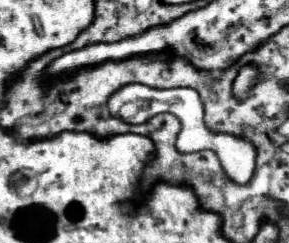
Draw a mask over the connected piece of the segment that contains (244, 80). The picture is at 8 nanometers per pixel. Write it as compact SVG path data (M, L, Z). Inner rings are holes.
M244 66L244 68L238 72L236 80L234 80L234 96L240 98L240 96L246 94L256 82L258 82L258 68L256 68L256 66Z

